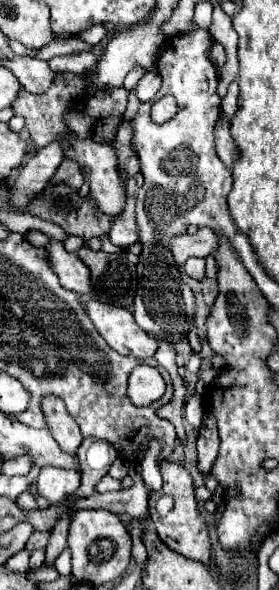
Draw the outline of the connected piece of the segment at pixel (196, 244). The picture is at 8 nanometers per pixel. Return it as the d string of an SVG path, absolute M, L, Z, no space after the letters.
M199 228L199 232L193 236L189 236L189 234L175 236L175 240L171 240L169 248L175 256L175 262L183 264L191 256L205 258L207 254L213 254L219 248L219 236L211 228Z

